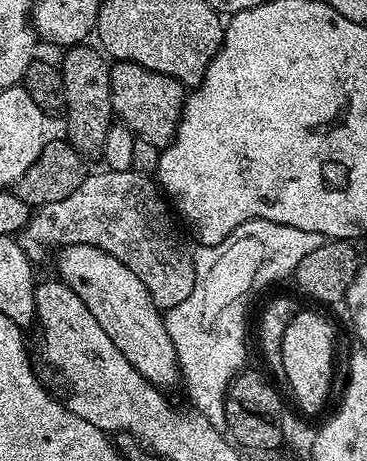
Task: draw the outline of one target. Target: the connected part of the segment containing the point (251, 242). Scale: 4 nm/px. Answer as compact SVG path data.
M247 221L242 223L242 227L238 227L234 231L230 231L228 238L217 245L200 245L194 253L196 262L196 287L190 299L186 299L182 303L178 303L178 307L174 312L168 311L164 313L164 322L166 323L166 331L170 335L170 339L174 343L174 351L176 352L176 362L180 365L180 375L183 384L188 384L188 397L192 400L191 408L195 412L200 413L203 417L218 430L223 430L226 426L226 411L224 410L224 396L228 394L228 384L245 368L244 360L248 357L248 341L244 336L248 333L248 304L252 301L252 292L256 289L256 280L259 279L264 285L272 285L275 281L280 281L283 277L291 278L296 272L298 263L302 263L302 259L306 259L306 255L316 248L322 247L325 237L318 235L314 231L298 231L298 227L286 227L282 223L270 223L269 221Z

